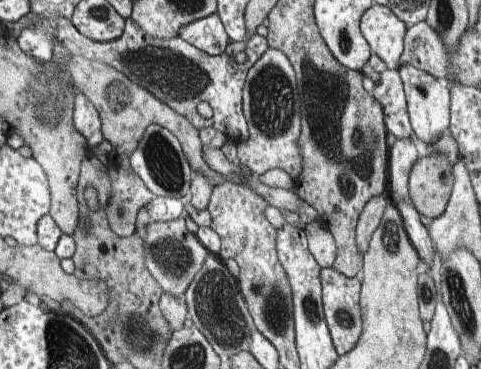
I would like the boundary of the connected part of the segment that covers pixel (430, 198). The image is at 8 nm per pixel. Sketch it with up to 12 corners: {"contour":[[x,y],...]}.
{"contour":[[445,154],[419,157],[409,175],[424,217],[446,209],[453,165]]}

